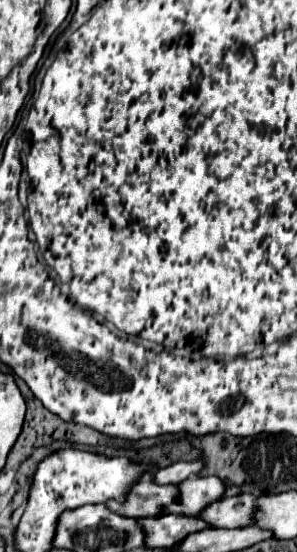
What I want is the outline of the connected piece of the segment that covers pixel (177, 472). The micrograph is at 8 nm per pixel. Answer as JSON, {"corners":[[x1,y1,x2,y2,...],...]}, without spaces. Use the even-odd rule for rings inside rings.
{"corners":[[180,461,180,463,174,463,170,467,164,467,164,469,156,471,156,483,160,483,160,485,166,485,166,483,178,485,178,483,182,483,182,479,188,479,192,475,198,477,202,473,202,467,204,467,202,461,190,461,190,463]]}

